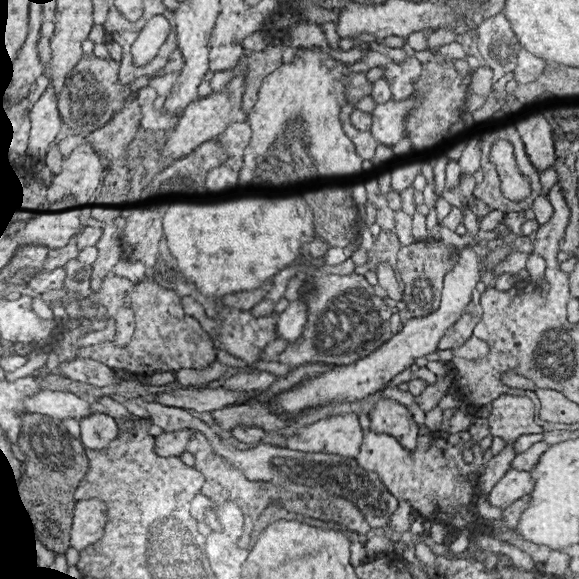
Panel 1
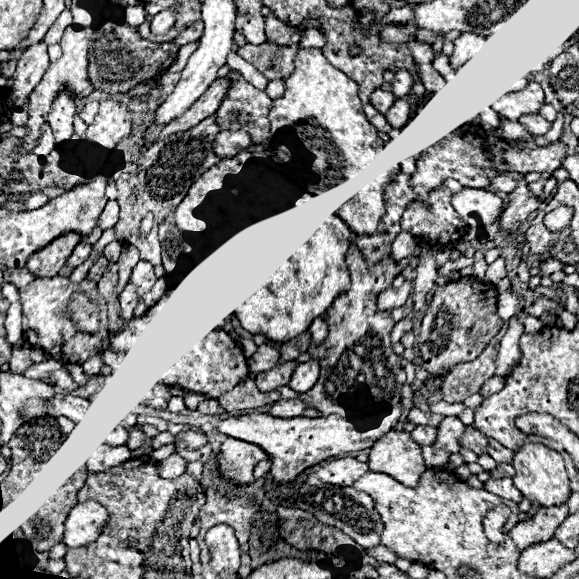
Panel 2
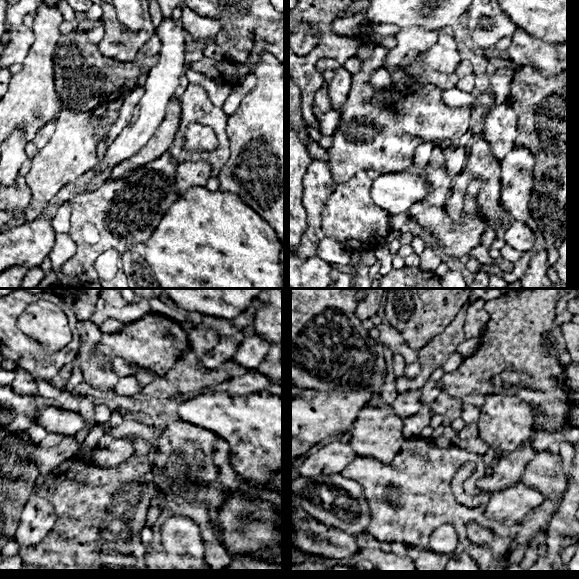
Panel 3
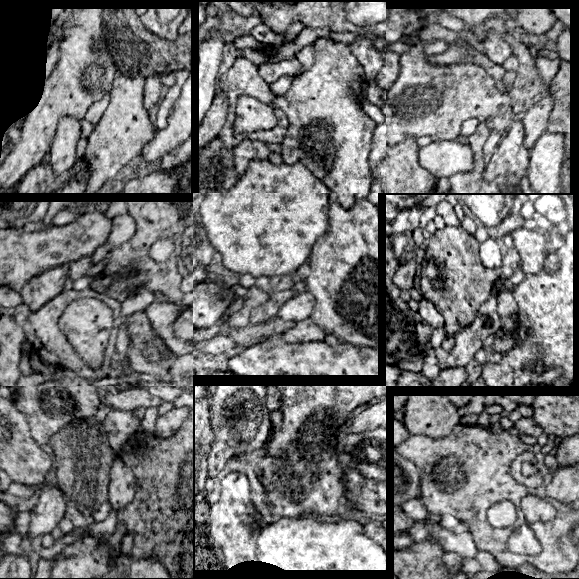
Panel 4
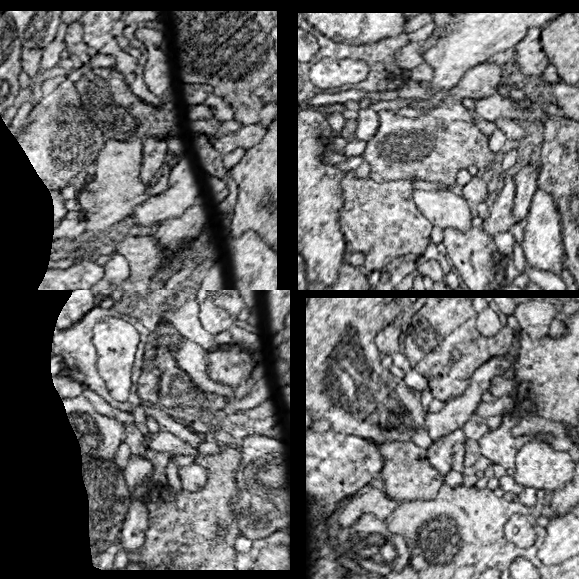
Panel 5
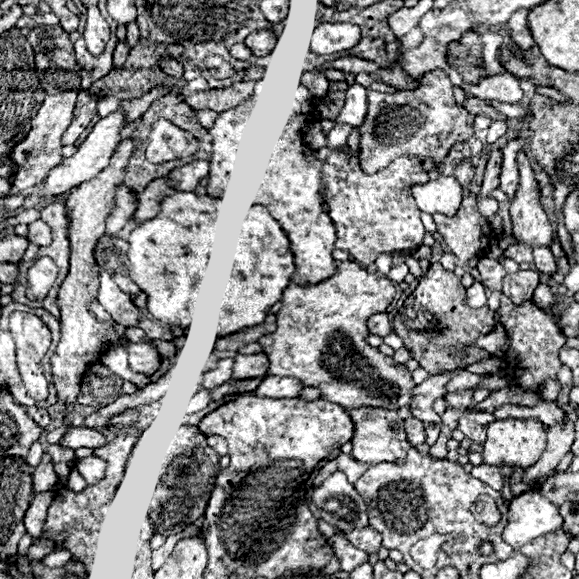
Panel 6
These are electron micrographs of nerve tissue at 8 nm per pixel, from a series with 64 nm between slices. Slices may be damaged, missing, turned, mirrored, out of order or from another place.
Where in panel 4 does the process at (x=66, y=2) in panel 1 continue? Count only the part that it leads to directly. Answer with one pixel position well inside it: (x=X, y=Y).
(x=86, y=71)

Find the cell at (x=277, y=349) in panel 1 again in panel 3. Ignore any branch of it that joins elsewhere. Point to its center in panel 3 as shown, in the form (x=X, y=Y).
(x=189, y=375)

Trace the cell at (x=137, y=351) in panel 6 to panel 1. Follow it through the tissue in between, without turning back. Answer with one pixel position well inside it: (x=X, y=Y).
(x=167, y=339)

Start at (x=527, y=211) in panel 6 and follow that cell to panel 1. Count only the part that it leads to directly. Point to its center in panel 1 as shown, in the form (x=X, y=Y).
(x=537, y=136)

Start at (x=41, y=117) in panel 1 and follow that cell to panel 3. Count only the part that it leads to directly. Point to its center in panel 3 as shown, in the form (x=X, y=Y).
(x=13, y=152)

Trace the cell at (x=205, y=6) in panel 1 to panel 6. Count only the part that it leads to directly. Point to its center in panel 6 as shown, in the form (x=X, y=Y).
(x=94, y=156)

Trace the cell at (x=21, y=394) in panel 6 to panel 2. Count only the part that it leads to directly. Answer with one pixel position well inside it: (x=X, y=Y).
(x=47, y=302)

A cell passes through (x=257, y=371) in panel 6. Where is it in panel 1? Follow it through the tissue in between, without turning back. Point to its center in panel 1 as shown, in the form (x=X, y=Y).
(x=291, y=324)

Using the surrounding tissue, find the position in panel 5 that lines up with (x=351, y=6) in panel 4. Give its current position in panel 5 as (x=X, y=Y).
(x=315, y=73)

